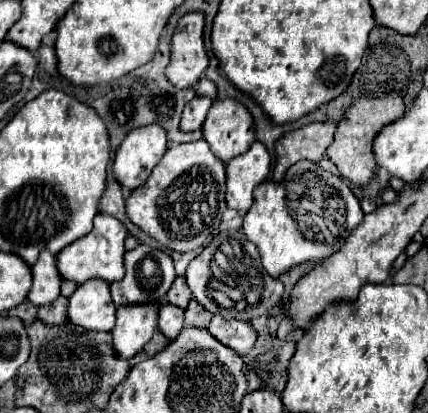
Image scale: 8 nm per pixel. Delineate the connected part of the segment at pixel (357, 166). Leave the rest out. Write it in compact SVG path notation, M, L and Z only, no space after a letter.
M389 95L385 99L365 99L363 97L361 101L355 101L351 105L351 109L347 111L345 119L339 123L337 133L335 133L335 141L327 147L327 155L337 165L341 177L349 179L357 187L367 185L373 179L375 171L377 171L375 155L373 155L373 149L371 149L373 139L379 135L379 131L385 125L395 123L403 115L405 115L405 103L397 95Z

